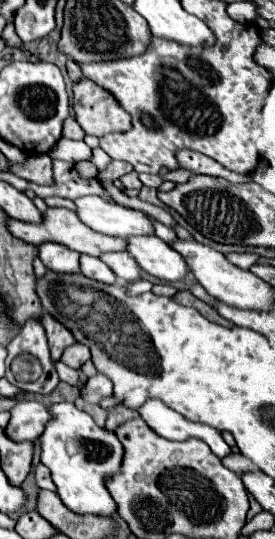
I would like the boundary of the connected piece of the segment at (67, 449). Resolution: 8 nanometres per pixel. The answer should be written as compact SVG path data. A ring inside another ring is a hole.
M71 402L55 404L53 414L55 418L45 426L39 442L41 464L49 468L59 498L77 514L109 516L117 512L117 504L105 488L105 478L119 472L119 464L123 460L123 446L119 446L117 436L99 428L87 412L79 410Z

